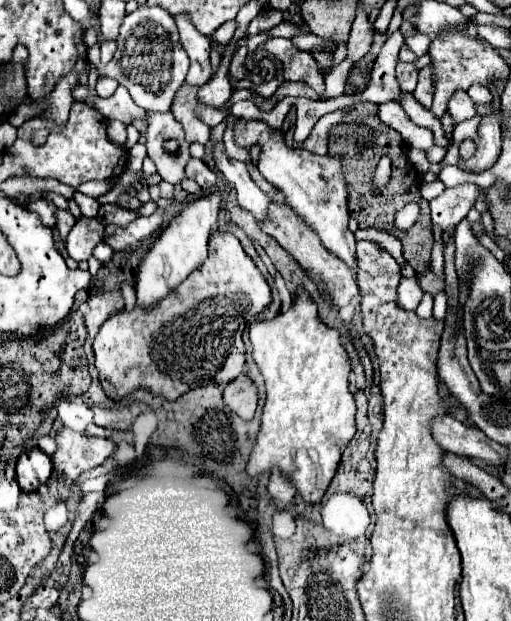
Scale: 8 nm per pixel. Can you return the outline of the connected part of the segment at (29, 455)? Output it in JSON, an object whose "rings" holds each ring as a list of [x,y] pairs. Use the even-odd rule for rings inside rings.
{"rings":[[[38,448],[24,452],[16,464],[16,480],[22,492],[36,492],[40,484],[46,484],[52,474],[52,460]]]}

